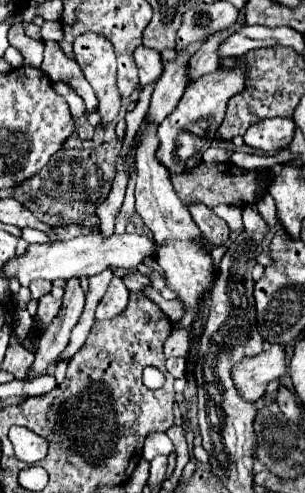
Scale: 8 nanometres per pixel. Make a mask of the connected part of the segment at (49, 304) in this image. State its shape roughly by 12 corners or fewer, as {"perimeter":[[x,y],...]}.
{"perimeter":[[50,293],[38,299],[42,331],[58,313],[60,303]]}

